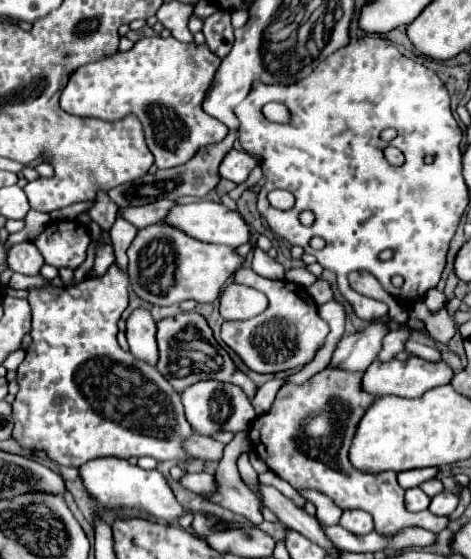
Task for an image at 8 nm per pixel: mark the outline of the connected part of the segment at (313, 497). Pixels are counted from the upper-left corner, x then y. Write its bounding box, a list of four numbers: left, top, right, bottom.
[298,490,342,526]

